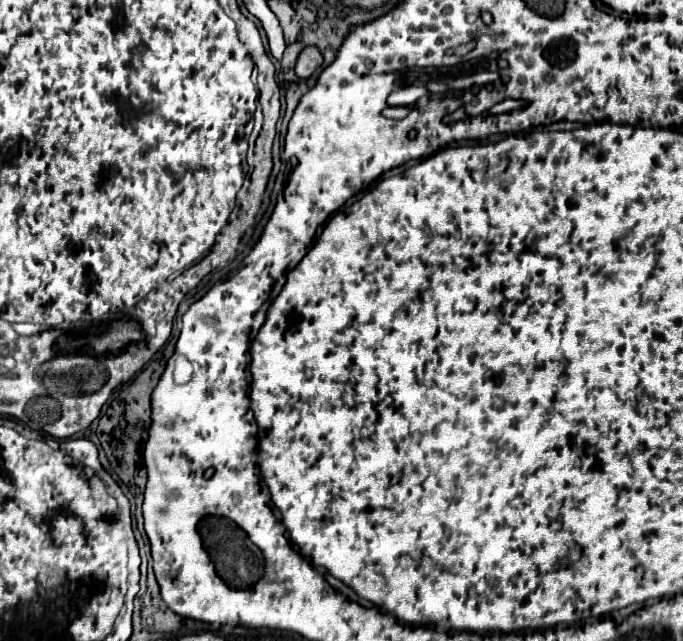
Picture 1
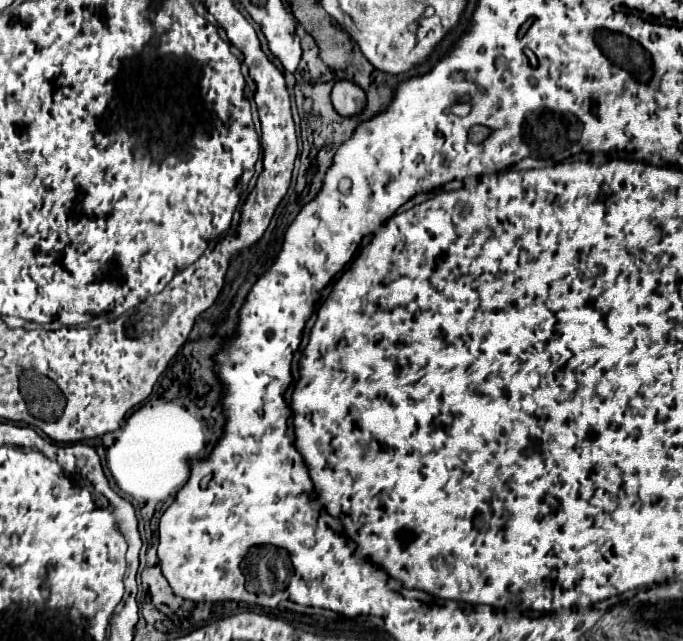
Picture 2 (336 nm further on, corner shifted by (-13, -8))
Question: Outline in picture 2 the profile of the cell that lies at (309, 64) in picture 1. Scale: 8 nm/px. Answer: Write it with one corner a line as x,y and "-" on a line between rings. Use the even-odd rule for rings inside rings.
336,80
332,86
332,106
342,114
342,116
354,116
360,112
366,104
366,94
360,86
356,86
350,80

